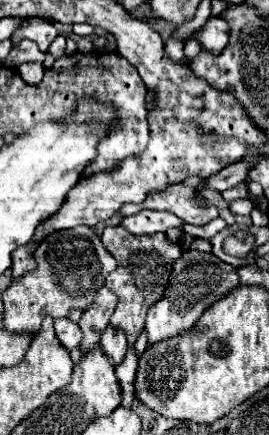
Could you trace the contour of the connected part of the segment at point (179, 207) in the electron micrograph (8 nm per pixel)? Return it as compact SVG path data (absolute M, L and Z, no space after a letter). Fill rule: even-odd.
M170 185L164 191L152 191L146 195L146 199L140 205L122 205L120 215L128 217L138 213L140 209L158 209L158 211L170 211L178 215L184 223L204 225L218 217L218 209L210 203L206 203L200 193L196 193L192 187L182 185Z

